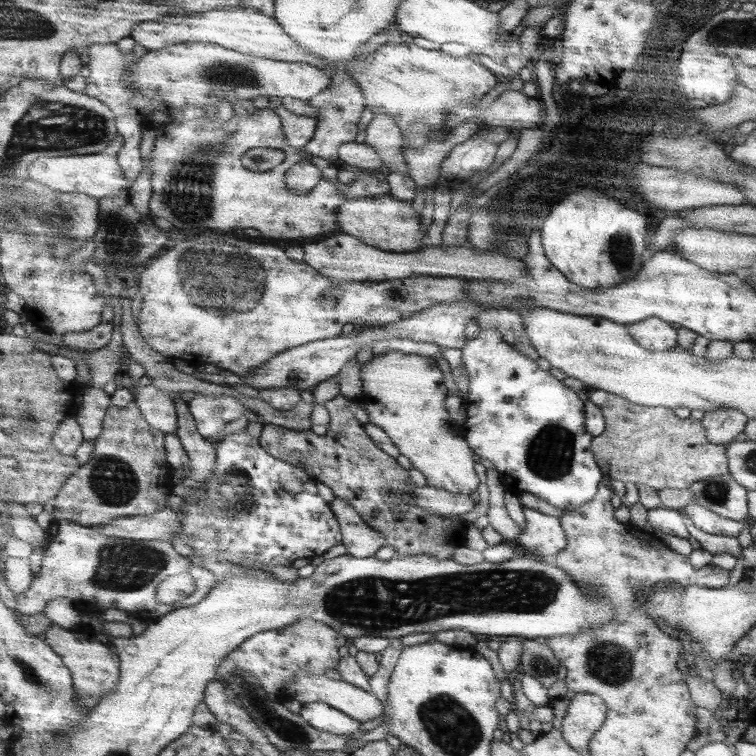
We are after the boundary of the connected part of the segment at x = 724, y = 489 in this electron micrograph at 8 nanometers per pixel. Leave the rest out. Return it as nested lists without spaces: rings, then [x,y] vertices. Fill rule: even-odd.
[[[711,476],[699,482],[693,482],[689,490],[695,494],[693,504],[703,506],[723,518],[743,522],[747,516],[747,494],[743,486],[739,486],[733,476]]]

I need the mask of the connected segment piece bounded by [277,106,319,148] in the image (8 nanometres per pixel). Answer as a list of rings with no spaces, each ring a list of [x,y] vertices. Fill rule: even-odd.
[[[279,106],[277,114],[283,118],[285,124],[285,134],[287,134],[287,142],[293,148],[307,148],[319,128],[319,120],[317,118],[307,118],[307,116],[295,116],[293,112],[289,112],[287,108]]]

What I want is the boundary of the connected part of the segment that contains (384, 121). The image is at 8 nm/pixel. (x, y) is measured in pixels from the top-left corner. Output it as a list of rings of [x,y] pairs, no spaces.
[[[387,114],[375,116],[375,120],[367,128],[367,144],[373,146],[379,156],[383,158],[383,164],[391,172],[405,172],[407,174],[407,164],[403,160],[403,140],[405,132],[399,128],[397,120]]]

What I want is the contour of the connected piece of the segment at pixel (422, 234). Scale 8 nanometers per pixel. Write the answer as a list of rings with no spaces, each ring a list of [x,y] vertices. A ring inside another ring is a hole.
[[[375,196],[375,198],[345,202],[345,206],[339,208],[339,232],[361,238],[367,246],[375,246],[395,254],[405,254],[405,252],[415,254],[429,248],[427,244],[429,228],[425,232],[421,214],[415,212],[413,202],[407,200],[403,202],[393,196]]]

